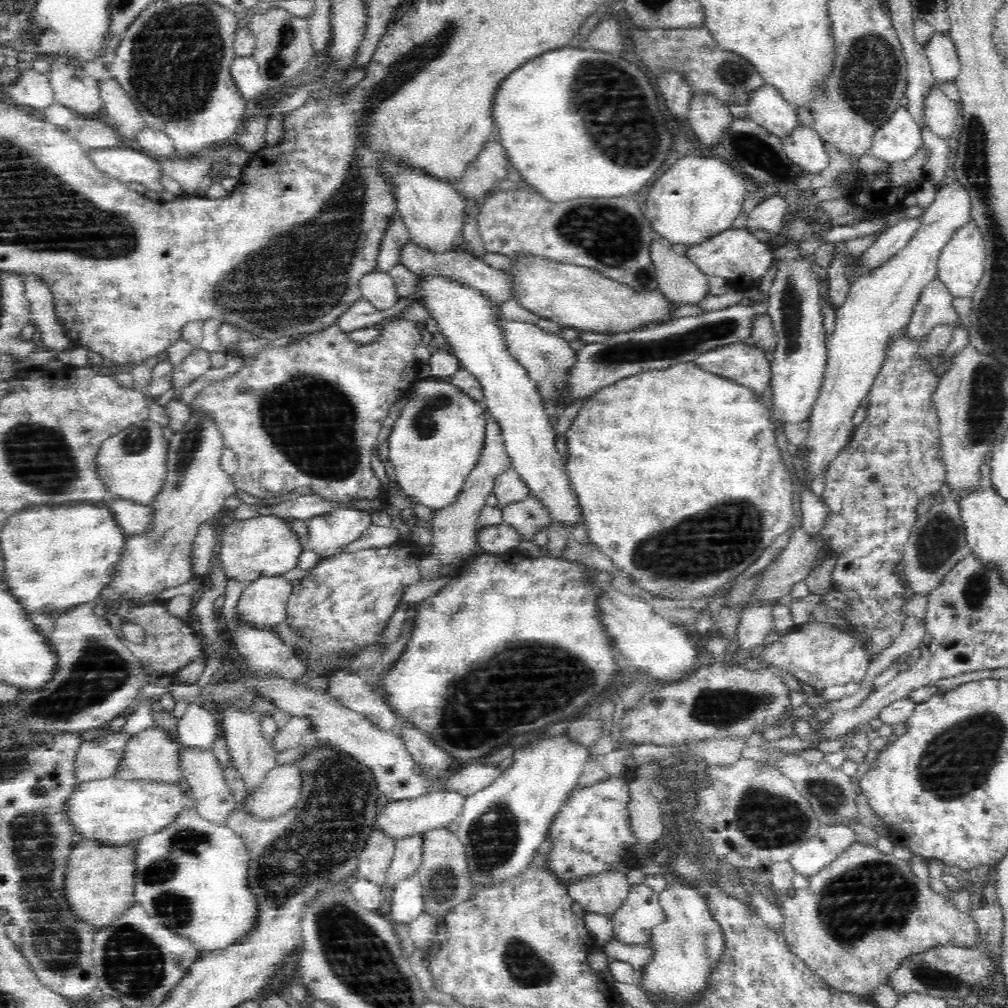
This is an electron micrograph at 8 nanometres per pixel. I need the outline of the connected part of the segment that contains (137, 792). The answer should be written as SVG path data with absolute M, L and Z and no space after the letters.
M110 778L82 782L77 784L72 798L66 804L66 811L70 815L70 821L74 825L75 831L80 831L82 837L100 839L100 843L110 843L110 845L123 845L128 841L138 840L147 834L154 834L164 830L171 825L180 812L184 810L196 809L196 797L194 789L184 788L180 783L159 780L134 780Z

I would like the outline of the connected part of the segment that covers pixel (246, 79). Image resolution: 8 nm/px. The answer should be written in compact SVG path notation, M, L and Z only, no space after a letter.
M251 56L236 57L231 64L231 76L244 101L252 100L268 89L266 82L260 77L256 61Z

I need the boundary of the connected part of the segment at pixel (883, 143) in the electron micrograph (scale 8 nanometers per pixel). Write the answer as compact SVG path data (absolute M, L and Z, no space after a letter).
M898 105L873 132L869 154L889 163L910 158L920 146L919 124L912 113Z

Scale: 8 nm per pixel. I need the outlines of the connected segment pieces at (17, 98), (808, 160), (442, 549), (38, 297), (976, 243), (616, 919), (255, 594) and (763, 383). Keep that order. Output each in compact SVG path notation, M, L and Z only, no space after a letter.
M33 68L21 72L18 83L4 89L2 93L14 105L20 104L20 106L30 106L30 108L47 109L54 103L48 72L40 74Z
M798 126L790 136L782 138L782 143L792 164L808 170L812 177L828 166L829 157L822 138L812 128Z
M485 406L484 418L486 419L484 442L480 451L480 456L470 471L470 474L464 481L464 486L458 494L454 504L436 510L432 523L433 540L432 552L427 558L422 558L421 568L423 568L422 580L428 581L441 578L439 571L447 565L454 564L454 559L463 557L464 559L472 558L482 554L478 549L476 542L476 525L480 510L486 506L486 498L494 490L495 478L502 471L511 467L511 458L507 455L505 442L502 436L502 429L496 420L496 417L490 413Z
M36 273L24 275L25 296L28 299L32 324L40 331L40 346L45 350L64 352L73 343L56 313L56 300L50 285Z
M973 220L956 230L956 234L948 240L937 260L937 275L953 297L971 298L983 277L986 256L986 241Z
M643 883L629 887L624 904L609 918L613 938L632 946L650 943L652 930L664 920L659 893Z
M283 575L257 578L239 598L236 606L239 618L257 628L285 622L292 590L292 582Z
M742 341L719 346L706 354L701 354L692 360L692 363L702 370L749 388L755 398L761 398L764 394L771 376L766 351L756 345L744 344Z

